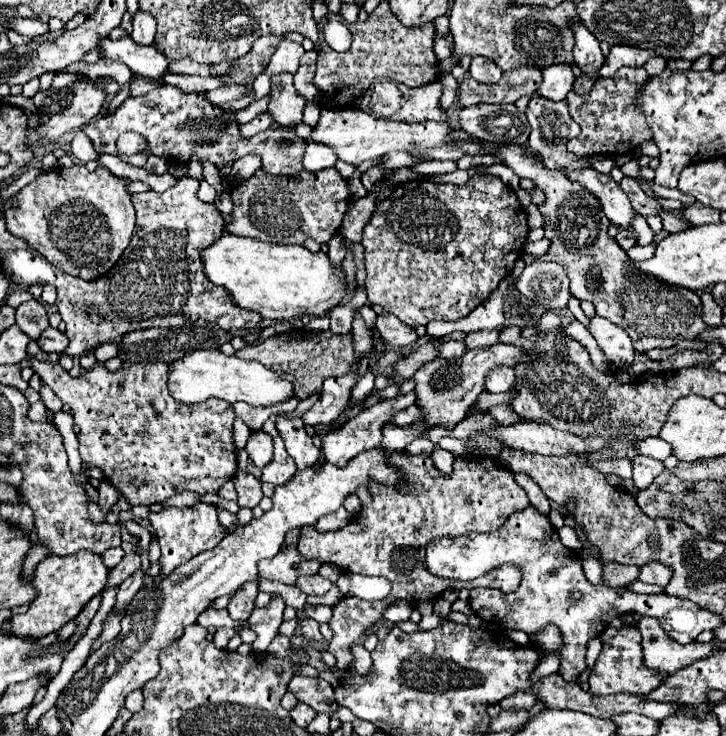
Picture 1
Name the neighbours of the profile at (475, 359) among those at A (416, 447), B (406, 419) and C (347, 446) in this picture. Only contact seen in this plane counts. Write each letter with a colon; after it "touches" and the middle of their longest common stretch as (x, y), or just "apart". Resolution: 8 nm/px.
A: touches (410, 442)
B: touches (414, 422)
C: touches (382, 434)

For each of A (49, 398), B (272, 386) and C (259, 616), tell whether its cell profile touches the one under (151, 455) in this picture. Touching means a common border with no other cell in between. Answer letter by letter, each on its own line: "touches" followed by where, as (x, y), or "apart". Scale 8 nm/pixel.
A: touches (54, 393)
B: touches (194, 402)
C: apart

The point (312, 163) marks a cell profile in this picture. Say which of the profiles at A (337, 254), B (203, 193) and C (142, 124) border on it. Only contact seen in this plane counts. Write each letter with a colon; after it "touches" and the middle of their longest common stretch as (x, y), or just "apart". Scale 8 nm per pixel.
A: apart
B: apart
C: touches (301, 159)

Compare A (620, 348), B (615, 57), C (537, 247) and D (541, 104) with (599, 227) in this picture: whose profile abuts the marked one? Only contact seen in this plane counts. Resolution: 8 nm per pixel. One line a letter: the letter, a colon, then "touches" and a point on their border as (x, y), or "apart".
A: touches (620, 327)
B: apart
C: touches (547, 249)
D: touches (548, 168)

